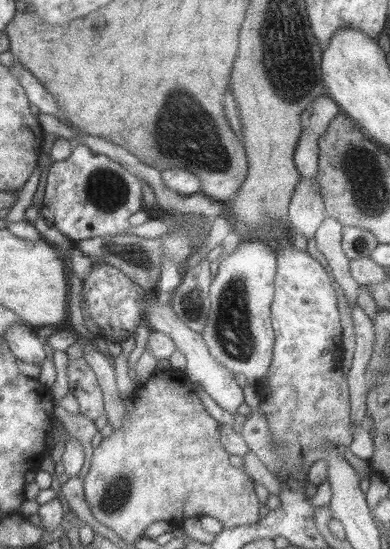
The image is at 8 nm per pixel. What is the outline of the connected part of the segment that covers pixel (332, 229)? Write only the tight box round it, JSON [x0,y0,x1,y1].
[314,216,360,307]

